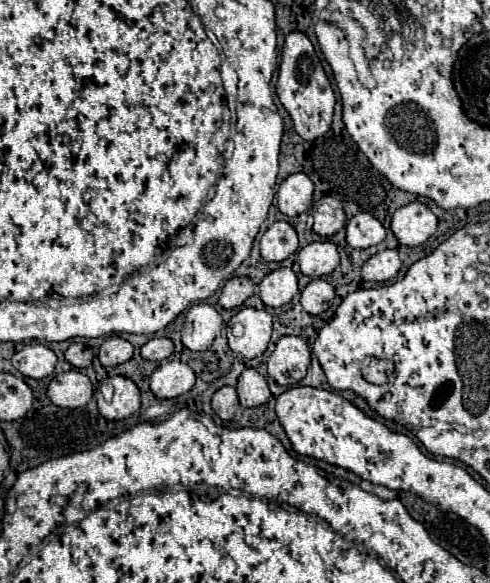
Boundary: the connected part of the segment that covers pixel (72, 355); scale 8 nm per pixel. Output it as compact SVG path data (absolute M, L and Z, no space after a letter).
M70 344L64 356L66 356L66 362L70 362L74 368L88 368L94 358L92 350L86 348L84 344Z

